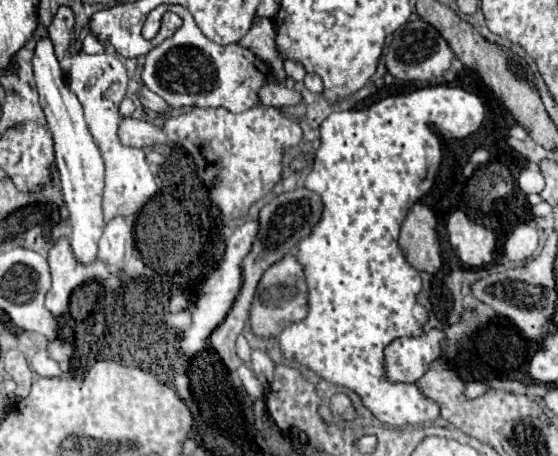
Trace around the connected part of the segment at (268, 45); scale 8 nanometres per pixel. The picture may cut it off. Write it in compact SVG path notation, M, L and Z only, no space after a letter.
M256 18L252 22L252 28L248 30L248 34L238 44L248 48L248 50L252 50L262 60L268 60L272 64L274 76L284 82L286 80L286 76L284 76L284 62L280 60L280 56L276 58L274 36L276 36L274 22L270 18Z

